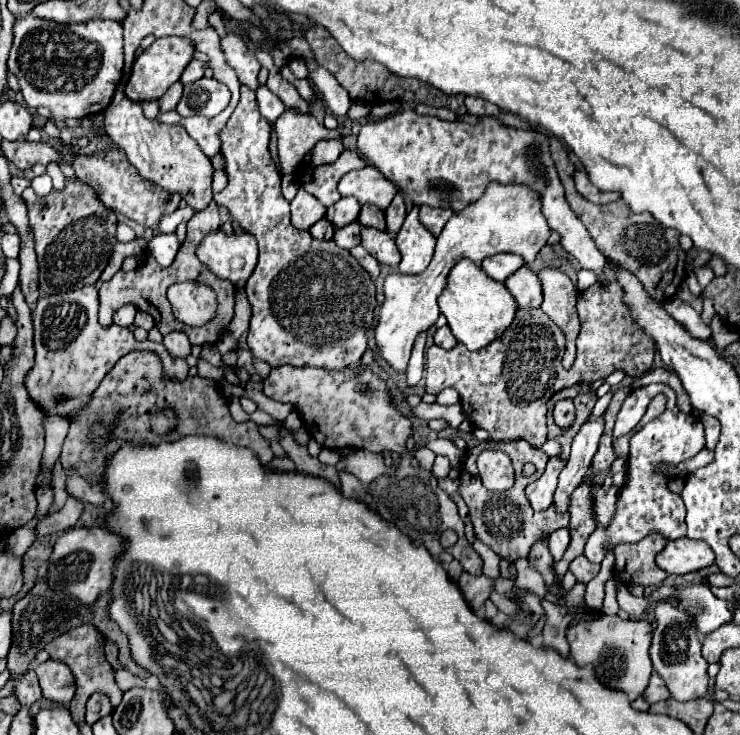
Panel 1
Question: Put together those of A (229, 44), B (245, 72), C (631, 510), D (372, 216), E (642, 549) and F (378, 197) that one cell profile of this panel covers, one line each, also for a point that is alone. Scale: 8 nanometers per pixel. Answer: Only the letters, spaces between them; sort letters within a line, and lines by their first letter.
A B
C
D
E
F

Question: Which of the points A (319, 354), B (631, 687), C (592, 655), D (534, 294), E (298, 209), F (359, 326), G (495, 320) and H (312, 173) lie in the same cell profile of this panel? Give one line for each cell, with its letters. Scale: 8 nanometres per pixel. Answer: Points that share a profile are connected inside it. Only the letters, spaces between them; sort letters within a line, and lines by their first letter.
A F
B C
D
E
G
H

